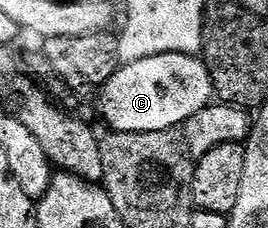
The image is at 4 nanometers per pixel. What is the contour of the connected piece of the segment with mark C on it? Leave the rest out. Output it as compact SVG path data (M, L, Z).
M160 54L147 60L135 60L117 67L116 72L100 87L101 114L105 117L106 127L119 132L159 132L184 127L185 122L195 112L214 101L213 81L209 69L200 57L192 54Z

